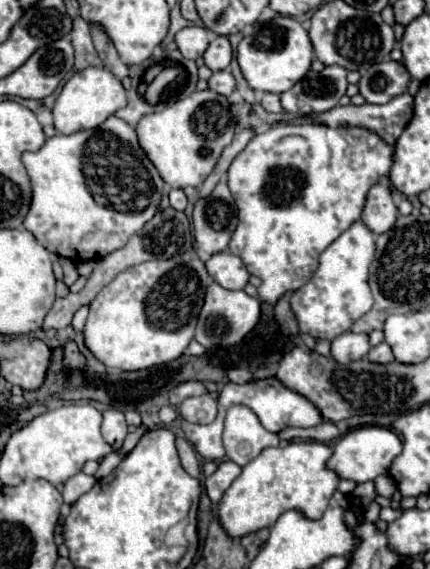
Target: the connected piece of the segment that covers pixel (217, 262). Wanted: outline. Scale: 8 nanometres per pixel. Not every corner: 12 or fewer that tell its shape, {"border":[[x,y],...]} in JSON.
{"border":[[228,251],[206,261],[210,277],[224,289],[244,289],[250,277]]}

